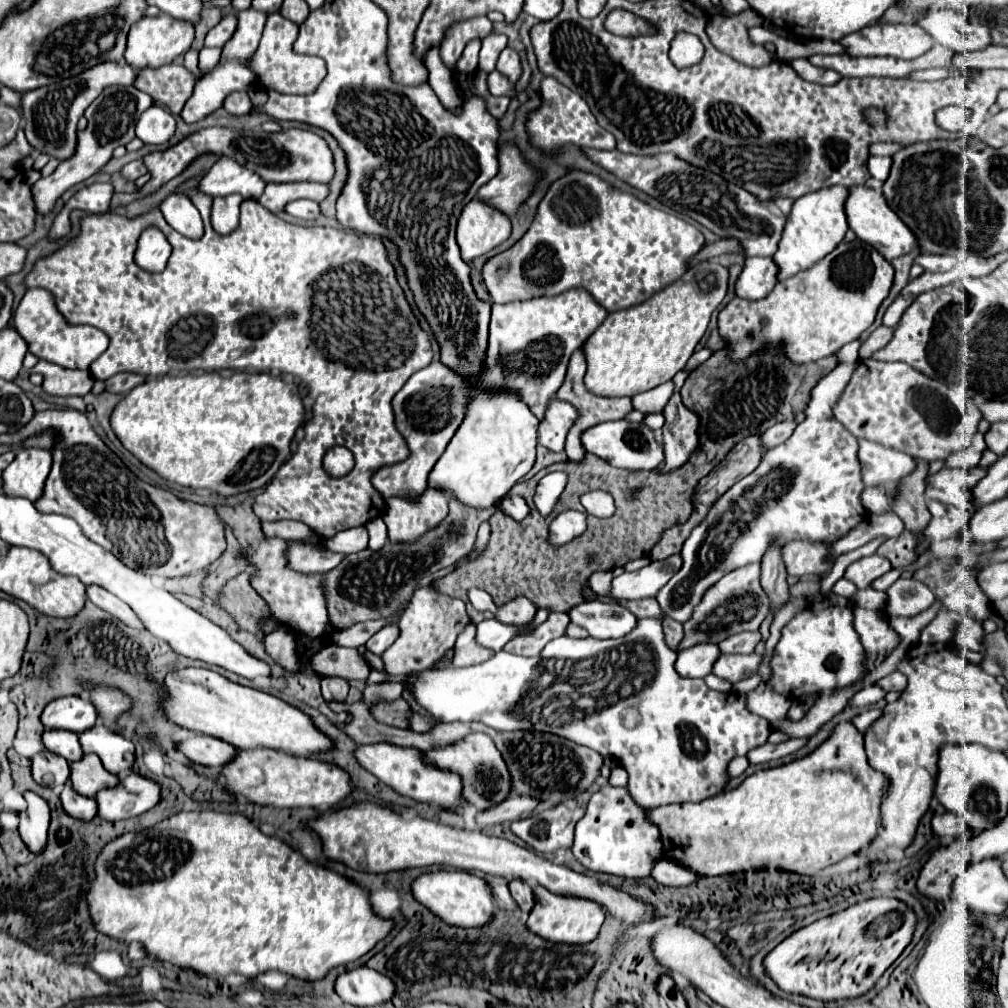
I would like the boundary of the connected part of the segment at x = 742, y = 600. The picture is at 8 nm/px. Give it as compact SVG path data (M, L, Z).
M753 562L725 574L717 584L713 584L711 590L707 590L707 594L703 596L703 602L699 602L699 608L695 608L693 618L683 624L685 638L679 644L679 650L699 642L719 644L723 638L731 634L737 634L743 630L757 630L763 618L771 610L771 598L761 586L759 576L761 576L761 564Z

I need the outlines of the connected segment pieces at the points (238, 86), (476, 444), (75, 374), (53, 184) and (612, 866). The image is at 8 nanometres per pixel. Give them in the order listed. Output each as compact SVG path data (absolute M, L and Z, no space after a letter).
M253 8L249 10L243 10L239 12L239 24L237 24L237 30L233 34L233 38L223 46L223 52L221 52L221 60L219 64L205 76L201 78L197 84L195 84L195 90L193 90L193 96L187 100L183 112L181 112L181 118L189 124L193 122L199 122L201 118L205 118L207 114L215 112L217 108L221 108L223 104L223 98L235 90L249 90L253 84L255 84L255 78L257 74L253 72L251 68L251 58L259 46L259 40L261 40L261 32L263 32L263 26L265 26L265 20L267 20L267 14L263 12L257 12Z
M475 382L465 418L431 470L429 486L451 490L461 502L475 508L493 506L531 470L535 462L537 424L537 416L519 394L507 388L483 388Z
M39 360L33 368L25 370L27 374L43 374L43 390L53 396L85 396L95 378L91 378L89 370L71 370L63 366L55 366L51 362Z
M107 86L93 102L91 106L85 110L85 118L87 118L87 128L77 132L77 148L75 154L67 160L63 160L57 170L51 176L39 178L33 184L33 198L35 198L35 206L39 212L49 212L55 204L57 198L61 198L61 194L65 190L69 190L71 186L75 186L77 182L87 180L89 176L93 176L103 164L109 162L113 150L117 146L125 146L127 142L131 142L135 138L135 124L141 116L141 112L145 112L149 106L153 104L153 98L141 90L137 90L135 86Z
M603 786L591 796L585 816L577 822L571 850L585 868L625 878L649 876L655 862L663 858L661 834L659 828L647 818L647 808L639 806L627 788L615 786Z

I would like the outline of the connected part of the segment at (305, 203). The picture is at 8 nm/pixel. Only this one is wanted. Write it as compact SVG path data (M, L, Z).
M295 200L295 202L289 202L285 206L285 212L295 216L295 218L301 218L301 220L315 220L315 218L321 216L321 208L313 200Z

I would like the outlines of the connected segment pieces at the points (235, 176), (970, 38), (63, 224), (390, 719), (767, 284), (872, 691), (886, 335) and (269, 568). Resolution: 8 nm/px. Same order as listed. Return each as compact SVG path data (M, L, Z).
M221 156L199 184L199 188L211 196L225 196L237 192L243 198L255 200L263 192L263 186L265 182L255 172L243 168L229 156Z
M927 10L915 20L927 30L937 44L953 48L957 52L975 52L991 44L989 26L967 20L957 12L949 10Z
M63 210L63 212L59 212L59 216L57 216L55 222L53 222L51 236L53 236L53 238L59 238L59 236L65 236L67 232L69 232L69 212Z
M397 698L393 702L385 702L379 700L373 704L373 716L389 726L399 726L399 728L407 728L409 726L409 718L411 718L411 706L407 706L407 702L403 698Z
M745 258L743 270L735 282L735 294L743 300L759 300L765 298L777 278L777 270L771 258Z
M867 686L863 690L859 690L847 704L847 708L865 708L865 706L871 706L871 704L877 704L879 700L885 698L885 692L879 688L879 686Z
M879 326L875 332L871 332L871 336L861 344L859 356L861 356L861 358L869 358L869 356L873 356L877 350L881 350L883 346L887 346L889 340L893 338L893 330L895 330L895 328Z
M266 538L257 548L242 549L246 559L257 566L257 572L253 574L251 584L267 600L267 604L271 606L271 614L279 618L279 622L289 624L291 628L317 638L325 634L329 626L329 616L327 616L327 608L323 602L321 580L287 568L287 560L285 560L287 542L281 538Z

